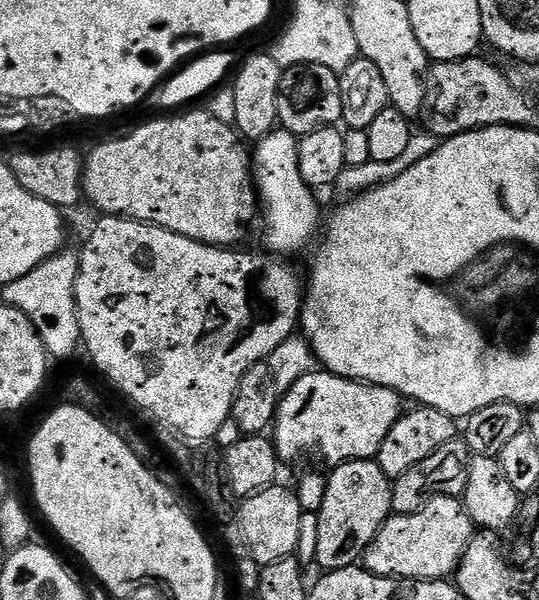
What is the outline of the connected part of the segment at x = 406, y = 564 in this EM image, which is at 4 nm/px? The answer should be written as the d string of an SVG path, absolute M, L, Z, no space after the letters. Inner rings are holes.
M441 496L427 502L419 512L391 515L368 546L364 567L377 576L392 576L409 582L444 580L457 573L458 563L475 531L476 525L467 514L465 503L452 496Z

